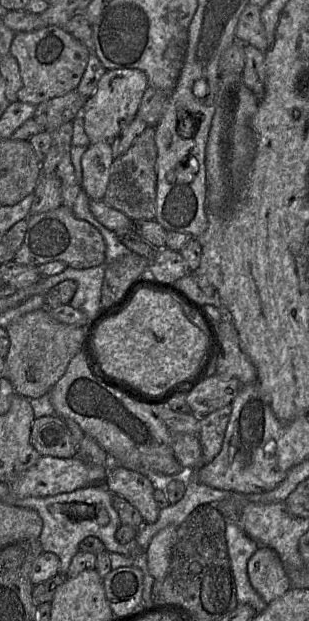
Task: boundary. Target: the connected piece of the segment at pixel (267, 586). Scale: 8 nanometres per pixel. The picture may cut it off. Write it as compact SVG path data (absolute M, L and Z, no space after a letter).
M259 547L250 557L247 573L252 587L267 604L291 588L284 565L269 547Z

